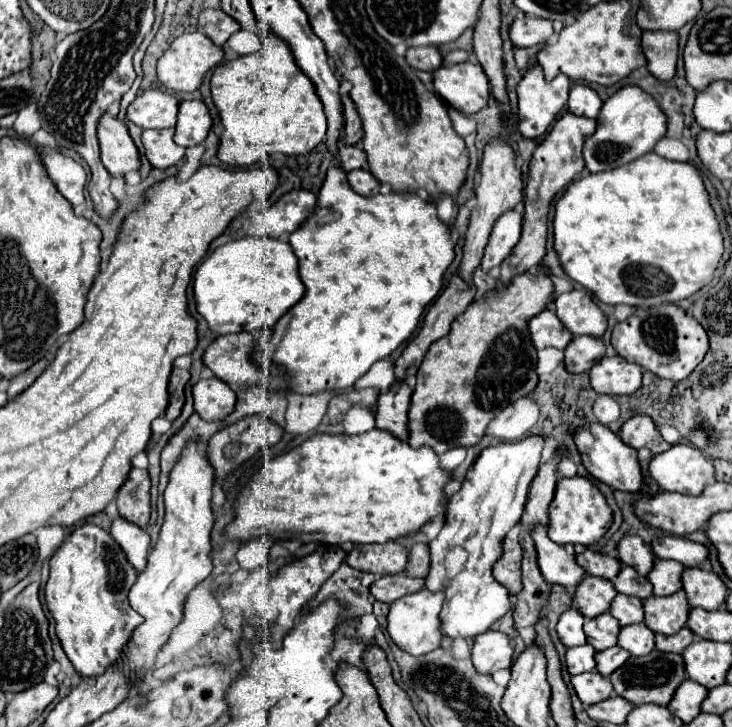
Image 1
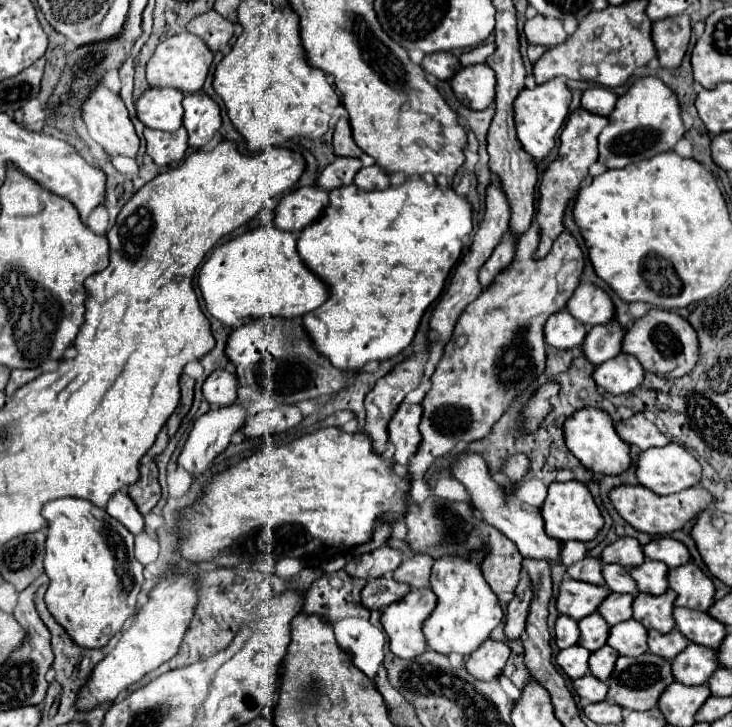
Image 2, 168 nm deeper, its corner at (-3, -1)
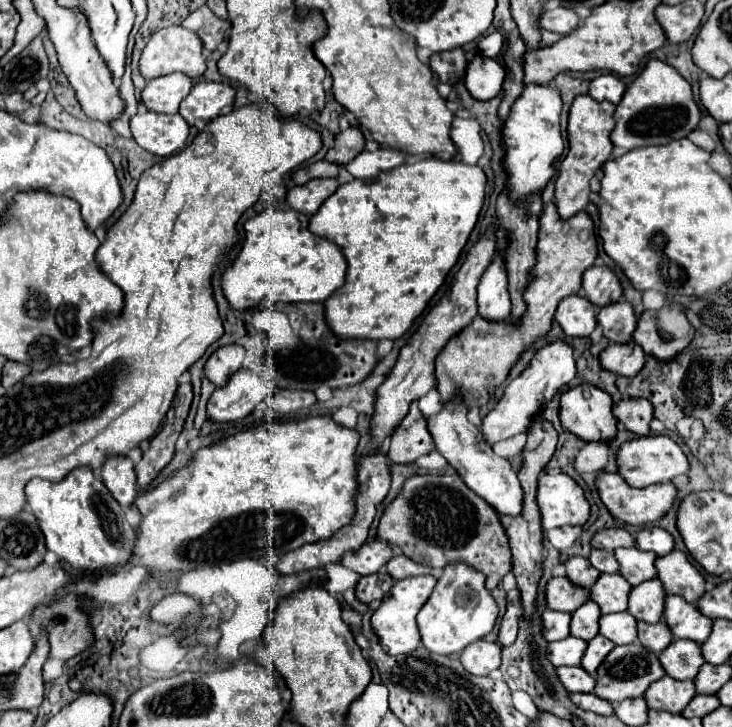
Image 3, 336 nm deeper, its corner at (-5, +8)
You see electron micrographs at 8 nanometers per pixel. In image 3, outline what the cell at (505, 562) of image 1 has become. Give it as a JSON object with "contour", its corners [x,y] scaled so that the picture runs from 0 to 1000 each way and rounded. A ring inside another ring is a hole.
{"contour":[[[624,652],[559,657],[548,680],[529,696],[518,718],[518,737],[542,748],[553,765],[597,784],[613,773],[635,773],[665,792],[665,812],[673,812],[701,781],[695,740],[679,704],[649,682]]]}

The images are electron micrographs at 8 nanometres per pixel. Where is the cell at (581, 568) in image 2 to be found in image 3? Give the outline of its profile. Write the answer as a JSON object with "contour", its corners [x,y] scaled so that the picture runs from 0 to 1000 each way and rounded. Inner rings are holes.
{"contour":[[[783,765],[777,770],[772,770],[772,781],[775,781],[775,795],[794,806],[794,809],[807,809],[810,801],[816,801],[816,795],[821,792],[821,787],[816,781],[810,781],[802,768],[794,768],[794,765]]]}

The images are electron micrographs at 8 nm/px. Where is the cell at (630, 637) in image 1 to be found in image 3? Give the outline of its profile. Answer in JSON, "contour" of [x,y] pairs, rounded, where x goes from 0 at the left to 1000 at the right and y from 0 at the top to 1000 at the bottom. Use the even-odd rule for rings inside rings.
{"contour":[[[824,845],[818,853],[818,872],[840,886],[862,886],[870,880],[870,853],[857,845]]]}

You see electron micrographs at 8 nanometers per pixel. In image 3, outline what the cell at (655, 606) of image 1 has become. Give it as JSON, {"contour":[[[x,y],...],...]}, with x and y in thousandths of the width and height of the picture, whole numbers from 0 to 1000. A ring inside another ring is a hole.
{"contour":[[[898,795],[878,801],[862,812],[857,842],[865,845],[870,853],[895,858],[906,850],[908,820],[911,820],[911,814],[908,814],[906,803],[898,801]]]}

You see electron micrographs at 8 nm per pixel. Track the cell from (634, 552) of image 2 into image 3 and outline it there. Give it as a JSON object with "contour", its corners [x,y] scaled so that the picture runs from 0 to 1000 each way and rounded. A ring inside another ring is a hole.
{"contour":[[[832,726],[824,732],[816,732],[807,743],[810,754],[827,754],[827,757],[840,757],[840,754],[865,754],[867,740],[854,729],[854,726]]]}

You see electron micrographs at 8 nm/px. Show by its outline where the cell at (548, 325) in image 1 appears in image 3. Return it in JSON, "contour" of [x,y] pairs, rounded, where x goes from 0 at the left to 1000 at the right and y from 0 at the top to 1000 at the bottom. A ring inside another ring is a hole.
{"contour":[[[791,404],[775,407],[772,413],[766,413],[758,429],[758,440],[766,448],[766,454],[772,457],[772,462],[777,465],[805,462],[816,448],[810,418]]]}

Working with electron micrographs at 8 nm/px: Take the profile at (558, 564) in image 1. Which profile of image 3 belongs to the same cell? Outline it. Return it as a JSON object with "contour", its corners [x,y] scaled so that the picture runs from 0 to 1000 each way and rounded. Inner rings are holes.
{"contour":[[[624,547],[602,561],[602,567],[583,578],[586,594],[594,608],[594,619],[624,646],[630,660],[663,691],[668,691],[682,707],[706,710],[714,704],[714,671],[709,666],[706,649],[698,644],[695,633],[679,627],[663,608],[660,597],[638,578],[635,556]]]}

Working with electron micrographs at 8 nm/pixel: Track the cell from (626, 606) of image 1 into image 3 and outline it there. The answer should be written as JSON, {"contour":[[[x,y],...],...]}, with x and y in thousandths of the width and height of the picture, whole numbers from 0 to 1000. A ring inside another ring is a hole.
{"contour":[[[821,790],[807,809],[807,825],[824,845],[854,842],[862,803],[848,790]]]}

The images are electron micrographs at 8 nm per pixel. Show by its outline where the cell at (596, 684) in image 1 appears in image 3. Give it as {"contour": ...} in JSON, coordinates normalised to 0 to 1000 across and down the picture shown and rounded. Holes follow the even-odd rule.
{"contour":[[[769,916],[769,919],[761,919],[761,927],[777,952],[810,952],[813,949],[813,941],[816,941],[813,930],[799,924],[794,916],[791,919]]]}

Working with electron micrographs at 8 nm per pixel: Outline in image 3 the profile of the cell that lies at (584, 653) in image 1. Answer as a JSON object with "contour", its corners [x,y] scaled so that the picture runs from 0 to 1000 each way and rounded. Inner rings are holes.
{"contour":[[[772,878],[764,883],[750,883],[750,908],[755,916],[794,916],[802,883],[794,878]]]}

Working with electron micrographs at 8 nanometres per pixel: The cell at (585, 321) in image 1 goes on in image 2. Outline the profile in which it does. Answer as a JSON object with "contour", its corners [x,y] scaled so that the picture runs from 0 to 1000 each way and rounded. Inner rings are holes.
{"contour":[[[794,389],[775,417],[775,425],[786,439],[802,450],[827,447],[837,436],[837,414],[827,398],[810,389]]]}

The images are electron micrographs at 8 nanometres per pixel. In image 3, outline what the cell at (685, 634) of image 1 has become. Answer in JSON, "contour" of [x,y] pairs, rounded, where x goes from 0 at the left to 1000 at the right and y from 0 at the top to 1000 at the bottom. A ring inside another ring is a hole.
{"contour":[[[873,856],[870,864],[873,864],[873,883],[878,889],[887,889],[887,894],[892,894],[895,900],[903,900],[903,894],[908,894],[914,883],[919,883],[919,872],[914,861],[908,861],[908,856],[898,856],[898,858]]]}

